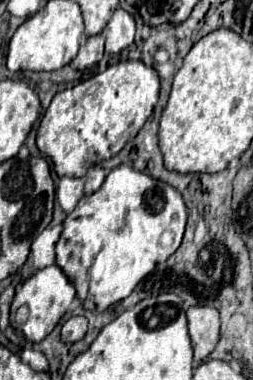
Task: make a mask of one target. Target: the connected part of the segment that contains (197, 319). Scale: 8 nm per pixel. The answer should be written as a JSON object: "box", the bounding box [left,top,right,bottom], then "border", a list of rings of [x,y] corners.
{"box":[188,307,220,363],"border":[[[190,307],[188,311],[188,329],[194,347],[194,361],[202,363],[218,343],[220,331],[220,315],[214,307]]]}

